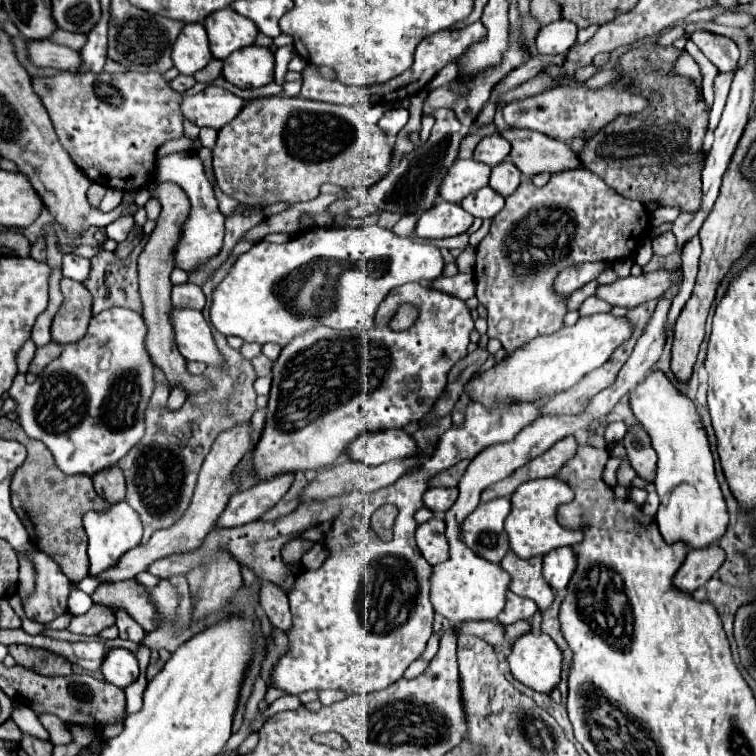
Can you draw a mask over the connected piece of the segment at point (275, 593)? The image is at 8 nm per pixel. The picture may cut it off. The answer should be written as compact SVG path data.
M263 582L261 590L259 590L259 604L265 610L265 614L269 616L271 624L281 630L281 632L289 632L291 628L291 612L289 612L289 600L285 596L285 592L271 584L271 582Z

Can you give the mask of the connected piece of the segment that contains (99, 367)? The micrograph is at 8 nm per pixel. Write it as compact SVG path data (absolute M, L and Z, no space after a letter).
M109 308L93 316L87 334L63 346L61 356L49 362L33 384L27 384L21 374L15 376L9 398L17 406L17 422L29 438L41 440L51 450L65 474L93 476L99 470L115 466L143 438L145 408L153 392L153 362L145 350L145 336L147 326L141 314L127 308Z

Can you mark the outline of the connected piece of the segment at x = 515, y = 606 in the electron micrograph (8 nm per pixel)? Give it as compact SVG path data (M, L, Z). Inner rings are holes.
M507 592L507 604L505 604L505 608L503 608L503 612L499 614L497 620L503 626L509 626L509 624L513 624L517 620L529 620L535 612L537 612L537 604L533 600L521 598L521 596L513 594L513 592Z

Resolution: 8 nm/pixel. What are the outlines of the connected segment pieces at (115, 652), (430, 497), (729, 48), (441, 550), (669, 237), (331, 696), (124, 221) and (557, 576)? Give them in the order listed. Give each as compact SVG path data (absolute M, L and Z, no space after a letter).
M113 648L109 650L101 666L101 672L107 682L125 690L129 684L133 684L139 678L139 664L137 664L137 658L129 650Z
M429 488L423 496L423 502L431 512L443 516L455 504L457 494L457 488Z
M693 32L689 38L717 66L719 72L731 72L731 70L737 68L739 48L733 40L729 40L725 36L709 34L709 32Z
M431 518L429 522L421 524L417 528L417 546L423 554L423 558L435 566L449 558L449 544L445 540L445 520L443 518Z
M665 232L665 234L661 234L659 238L653 238L651 244L653 244L653 252L655 252L657 256L669 256L669 254L675 252L675 248L677 248L677 240L675 240L673 232Z
M319 690L317 694L319 694L319 700L321 700L323 704L333 704L333 702L343 700L343 698L347 696L347 694L343 694L343 692L339 692L339 690Z
M121 216L121 218L117 218L115 222L111 222L111 224L105 228L105 232L107 232L107 236L109 236L111 240L115 240L115 242L119 244L119 242L123 242L123 240L127 238L127 234L129 234L131 228L133 228L133 216Z
M571 546L555 548L547 556L543 556L543 574L545 580L551 584L554 594L564 596L567 584L577 568L577 556Z

